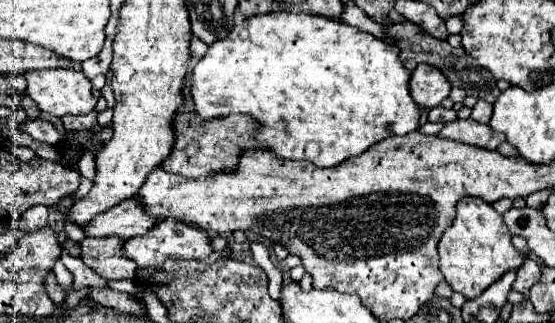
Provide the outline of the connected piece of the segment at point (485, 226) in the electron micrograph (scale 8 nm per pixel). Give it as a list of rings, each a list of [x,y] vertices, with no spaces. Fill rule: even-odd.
[[[463,197],[459,201],[457,217],[439,241],[439,269],[453,291],[461,293],[465,299],[475,299],[507,271],[521,269],[525,259],[527,255],[513,247],[503,217],[489,203],[477,201],[475,197]]]

